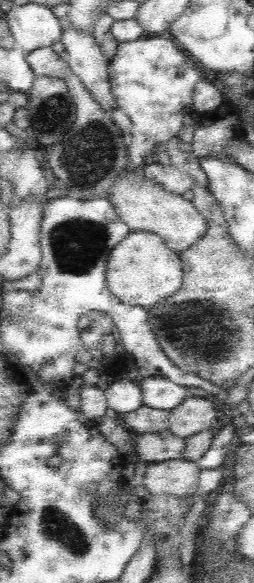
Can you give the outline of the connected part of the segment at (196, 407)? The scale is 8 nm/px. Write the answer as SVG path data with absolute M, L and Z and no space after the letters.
M191 394L172 408L169 416L168 429L183 439L197 432L211 430L217 422L214 404L204 397Z

